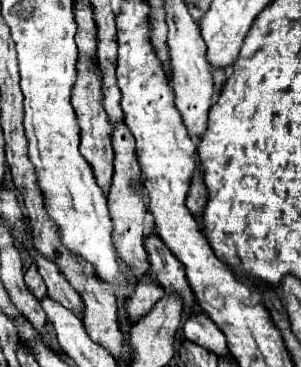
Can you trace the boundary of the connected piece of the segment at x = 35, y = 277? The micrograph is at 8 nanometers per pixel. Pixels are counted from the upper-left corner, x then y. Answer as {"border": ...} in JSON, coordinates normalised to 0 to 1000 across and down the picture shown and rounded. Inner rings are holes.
{"border":[[[100,722],[86,733],[80,766],[86,766],[86,782],[113,798],[120,815],[146,815],[153,809],[153,782],[146,782],[146,766],[133,760],[133,744],[120,738],[120,722]]]}

